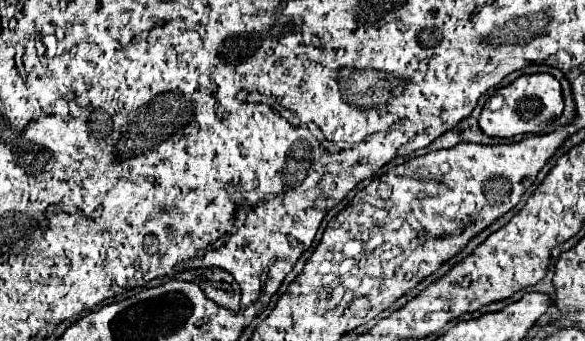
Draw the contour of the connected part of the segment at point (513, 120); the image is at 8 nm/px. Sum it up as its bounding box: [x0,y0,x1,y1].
[479,74,563,138]

